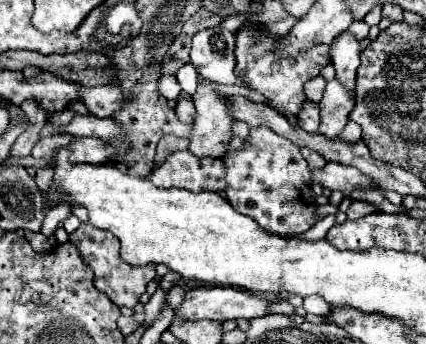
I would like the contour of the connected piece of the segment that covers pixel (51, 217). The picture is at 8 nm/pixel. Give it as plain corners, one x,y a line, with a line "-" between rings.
59,204
51,208
51,211
45,215
45,221
41,225
41,233
45,237
51,237
55,233
55,229
59,227
59,223
63,219
67,219
71,214
71,208
67,204

